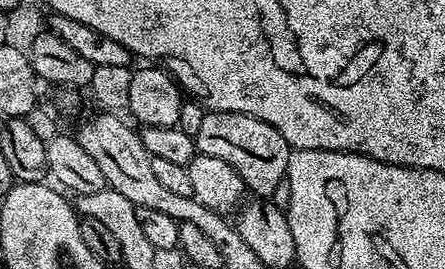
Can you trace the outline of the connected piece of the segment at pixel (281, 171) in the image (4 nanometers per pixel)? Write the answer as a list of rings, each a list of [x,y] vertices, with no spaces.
[[[204,112],[201,127],[197,130],[195,148],[205,155],[213,155],[213,159],[225,159],[237,175],[241,175],[244,186],[251,189],[256,198],[269,199],[273,191],[277,191],[277,183],[287,180],[289,155],[292,148],[285,139],[281,139],[281,131],[277,131],[269,123],[244,113]]]

